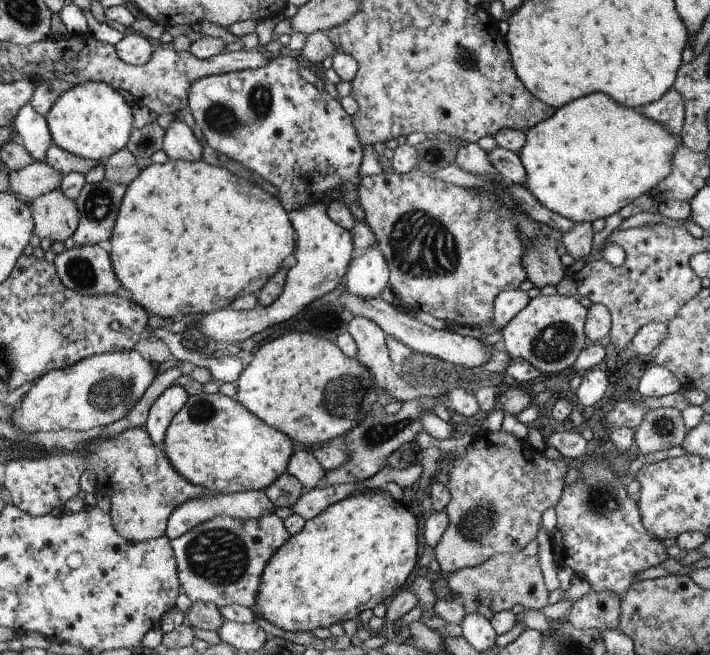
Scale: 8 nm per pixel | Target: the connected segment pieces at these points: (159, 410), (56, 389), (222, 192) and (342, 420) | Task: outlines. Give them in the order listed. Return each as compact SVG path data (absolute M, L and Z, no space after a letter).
M180 383L169 386L150 407L144 429L153 442L161 446L170 421L181 412L190 396Z
M138 351L113 352L86 357L76 365L54 370L38 378L11 414L11 423L26 432L56 432L57 430L90 430L108 426L137 404L156 378L156 368Z
M170 159L165 164L153 163L140 171L140 174L128 184L127 190L121 202L120 212L117 214L112 237L109 238L112 244L109 255L121 287L130 292L130 301L144 307L150 314L172 318L178 314L207 314L230 308L235 298L260 292L269 282L270 277L273 277L281 268L280 264L286 260L286 256L290 256L295 251L295 230L281 202L254 182L230 174L230 171L224 167L215 167L202 160L186 162Z
M292 331L257 348L254 359L238 379L236 399L262 422L289 435L291 441L298 440L311 447L344 436L368 417L370 402L381 399L379 391L370 371L357 358L346 356L336 343L310 333Z

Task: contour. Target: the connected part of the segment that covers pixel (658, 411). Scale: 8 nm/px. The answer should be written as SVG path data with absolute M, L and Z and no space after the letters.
M659 407L650 409L642 419L641 425L634 430L634 442L641 454L666 452L673 446L681 446L687 433L682 413L675 407Z

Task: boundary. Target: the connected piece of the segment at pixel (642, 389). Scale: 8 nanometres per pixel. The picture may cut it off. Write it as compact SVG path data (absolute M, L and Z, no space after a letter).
M660 365L649 366L639 372L638 390L644 396L660 398L674 394L681 388L680 381L667 368Z

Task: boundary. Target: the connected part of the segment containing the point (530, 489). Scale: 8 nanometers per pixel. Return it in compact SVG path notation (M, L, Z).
M501 430L479 432L464 459L448 458L446 472L450 482L446 486L450 490L451 500L444 509L449 516L449 523L434 547L442 572L452 574L463 568L482 564L497 554L520 552L536 538L542 526L544 511L555 507L561 499L567 470L563 458L549 461L543 452L533 449L527 440L517 439Z

